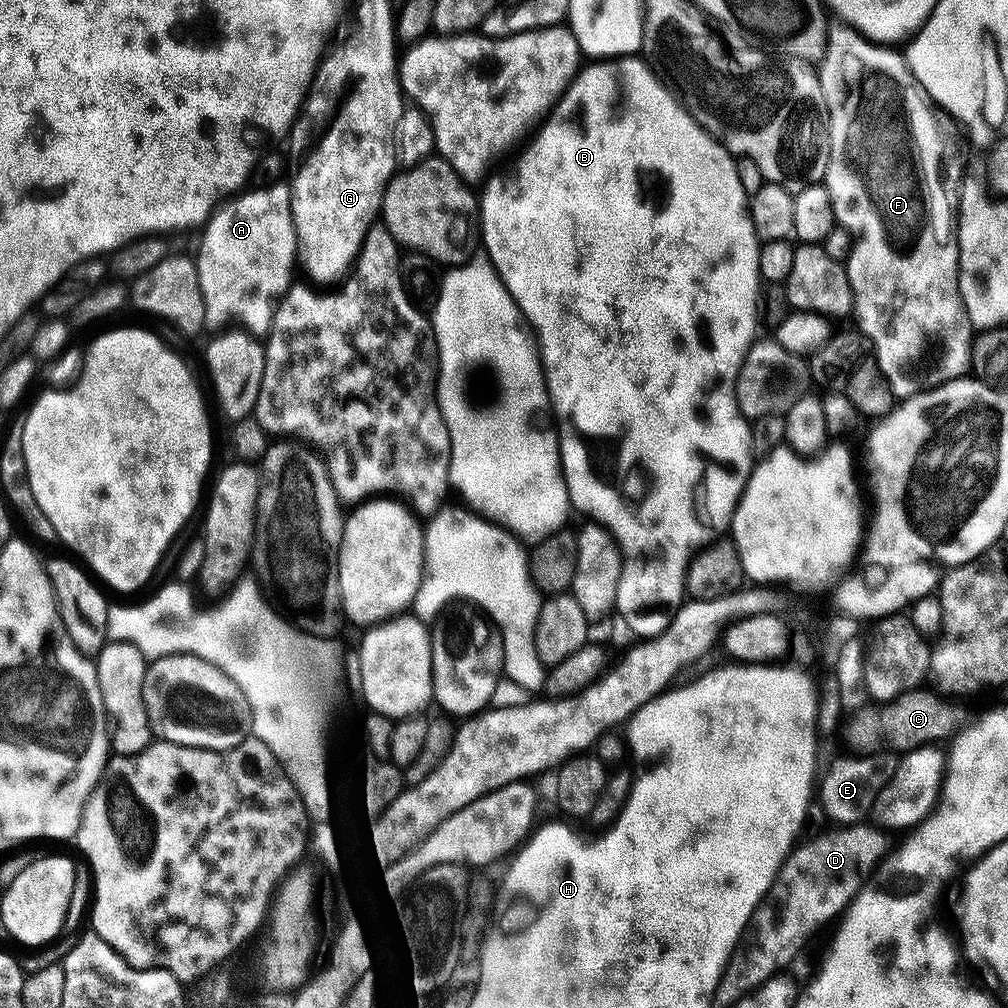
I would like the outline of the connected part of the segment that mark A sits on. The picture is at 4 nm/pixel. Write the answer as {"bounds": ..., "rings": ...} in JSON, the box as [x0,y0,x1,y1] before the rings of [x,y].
{"bounds":[194,183,298,334],"rings":[[[287,183],[272,184],[269,188],[256,188],[253,192],[249,190],[241,191],[239,194],[233,195],[227,202],[221,203],[216,211],[212,213],[210,219],[203,225],[204,237],[200,240],[200,253],[195,253],[194,259],[196,269],[198,270],[198,282],[202,286],[202,298],[206,306],[205,321],[209,325],[224,324],[220,326],[228,326],[231,320],[238,320],[247,331],[253,334],[264,334],[272,327],[272,314],[280,299],[285,292],[288,291],[293,283],[292,263],[295,265],[298,260],[296,251],[296,227],[292,221],[292,190]]]}

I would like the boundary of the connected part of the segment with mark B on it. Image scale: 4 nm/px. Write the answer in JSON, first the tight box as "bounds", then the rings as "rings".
{"bounds":[478,55,762,638],"rings":[[[631,55],[631,56],[626,56],[626,57],[623,57],[623,58],[604,58],[604,59],[601,59],[601,60],[600,60],[600,61],[599,61],[599,62],[592,62],[592,63],[589,63],[589,64],[592,64],[592,65],[590,65],[590,66],[589,66],[589,68],[588,68],[588,65],[587,65],[587,66],[584,66],[584,67],[581,67],[581,69],[580,69],[580,71],[579,71],[579,72],[577,72],[577,74],[576,74],[576,77],[575,77],[575,78],[574,78],[574,79],[573,79],[573,80],[572,80],[572,82],[571,82],[571,84],[569,84],[569,85],[568,85],[568,88],[567,88],[567,89],[566,89],[566,91],[565,91],[565,92],[564,92],[564,94],[563,94],[563,96],[561,96],[561,97],[560,97],[560,99],[559,99],[559,100],[557,100],[557,101],[556,101],[556,103],[555,103],[555,104],[553,104],[553,105],[552,105],[552,107],[551,107],[551,109],[550,109],[550,111],[549,111],[549,112],[548,112],[548,113],[547,113],[547,116],[546,116],[546,119],[548,119],[548,121],[546,121],[546,122],[545,122],[545,124],[544,124],[544,125],[542,125],[542,126],[541,126],[541,128],[540,128],[540,133],[538,133],[538,134],[537,134],[537,136],[536,136],[536,137],[534,137],[534,138],[533,138],[533,140],[532,140],[532,141],[530,141],[530,142],[529,142],[529,144],[528,144],[528,145],[526,145],[526,146],[525,146],[525,148],[524,148],[524,153],[522,153],[522,154],[521,154],[521,156],[520,156],[520,157],[518,157],[518,158],[517,158],[517,160],[516,160],[516,165],[514,165],[514,166],[513,166],[513,168],[512,168],[512,169],[510,169],[510,170],[509,170],[509,172],[500,172],[500,173],[498,173],[498,174],[497,174],[497,176],[492,176],[492,177],[490,177],[490,176],[491,176],[491,175],[489,175],[489,176],[488,176],[488,177],[487,177],[487,179],[485,179],[485,180],[484,180],[484,181],[483,181],[483,184],[484,184],[484,183],[485,183],[485,184],[484,184],[484,193],[483,193],[483,192],[482,192],[482,191],[481,191],[481,192],[480,192],[480,193],[479,193],[479,196],[478,196],[478,232],[479,232],[479,235],[480,235],[480,236],[481,236],[481,237],[482,237],[482,248],[483,248],[483,251],[484,251],[484,248],[485,248],[485,250],[486,250],[486,251],[488,251],[488,253],[486,253],[486,259],[487,259],[487,261],[488,261],[488,263],[490,263],[490,264],[492,264],[492,265],[493,265],[493,266],[494,266],[494,270],[495,270],[495,271],[496,271],[496,273],[497,273],[497,274],[499,274],[499,275],[500,275],[500,280],[501,280],[501,282],[503,282],[503,284],[504,284],[504,285],[505,285],[505,286],[506,286],[506,290],[507,290],[507,291],[508,291],[508,293],[510,293],[510,295],[511,295],[511,296],[512,296],[512,297],[513,297],[513,298],[514,298],[514,302],[515,302],[515,303],[516,303],[516,305],[517,305],[517,306],[518,306],[518,307],[519,307],[519,308],[520,308],[520,312],[521,312],[521,314],[523,314],[523,315],[524,315],[524,318],[525,318],[525,321],[526,321],[526,323],[527,323],[527,325],[528,325],[528,327],[529,327],[529,328],[531,328],[531,329],[532,329],[532,331],[533,331],[533,333],[534,333],[534,335],[535,335],[535,338],[536,338],[536,343],[537,343],[537,345],[538,345],[538,347],[539,347],[539,350],[540,350],[540,363],[541,363],[541,364],[543,364],[543,366],[544,366],[544,379],[545,379],[545,380],[547,380],[547,381],[548,381],[548,398],[549,398],[549,400],[551,400],[551,401],[552,401],[552,411],[553,411],[553,413],[554,413],[554,416],[555,416],[555,419],[556,419],[556,420],[557,420],[557,421],[558,421],[558,435],[559,435],[559,437],[560,437],[560,467],[561,467],[561,468],[563,468],[563,469],[564,469],[564,481],[565,481],[565,482],[566,482],[566,486],[567,486],[567,487],[568,487],[568,502],[569,502],[569,505],[571,505],[571,507],[572,507],[572,508],[573,508],[573,509],[575,509],[575,511],[576,511],[576,508],[577,508],[577,510],[578,510],[578,511],[580,511],[580,512],[581,512],[581,514],[582,514],[582,515],[584,515],[584,516],[588,516],[588,517],[584,517],[584,518],[587,518],[587,519],[588,519],[588,520],[589,520],[589,521],[592,521],[592,522],[595,522],[595,523],[598,523],[598,524],[603,524],[603,525],[604,525],[604,527],[605,527],[605,528],[607,528],[607,529],[608,529],[608,532],[609,532],[609,533],[611,533],[611,535],[612,535],[612,536],[613,536],[613,537],[615,537],[615,539],[616,539],[616,541],[617,541],[617,543],[618,543],[618,544],[620,544],[620,546],[621,546],[621,551],[622,551],[622,555],[623,555],[623,557],[624,557],[624,559],[625,559],[625,562],[624,562],[624,569],[623,569],[623,570],[622,570],[622,574],[621,574],[621,575],[620,575],[620,581],[619,581],[619,582],[618,582],[618,594],[617,594],[617,595],[616,595],[616,606],[615,606],[615,611],[616,611],[616,612],[617,612],[617,613],[619,613],[619,612],[620,612],[620,616],[621,616],[621,618],[622,618],[622,619],[624,619],[624,620],[625,620],[625,622],[626,622],[626,623],[628,623],[628,628],[629,628],[629,630],[630,630],[630,631],[632,631],[632,632],[637,632],[637,634],[638,634],[638,635],[637,635],[637,637],[640,637],[640,638],[651,638],[651,637],[653,637],[653,636],[657,636],[657,635],[658,635],[658,634],[662,634],[662,630],[666,630],[666,626],[670,626],[670,622],[671,622],[671,621],[672,621],[672,616],[673,616],[673,615],[674,615],[674,613],[676,613],[676,610],[677,610],[677,605],[679,605],[679,604],[680,604],[680,603],[681,603],[681,601],[683,601],[683,600],[684,600],[684,599],[685,599],[685,596],[686,596],[686,593],[685,593],[685,591],[684,591],[684,576],[685,576],[685,575],[686,575],[686,574],[687,574],[687,573],[688,573],[688,562],[689,562],[689,560],[691,560],[691,559],[692,559],[692,557],[693,557],[693,555],[694,555],[694,550],[696,550],[696,549],[699,549],[699,548],[700,548],[700,547],[701,547],[701,546],[703,546],[703,545],[705,545],[705,544],[710,544],[710,543],[712,543],[712,541],[713,541],[713,540],[715,540],[715,539],[717,539],[717,538],[720,538],[720,537],[723,537],[723,536],[724,536],[724,535],[725,535],[725,533],[727,533],[727,532],[728,532],[728,531],[729,531],[729,528],[730,528],[730,525],[731,525],[731,522],[732,522],[732,515],[734,515],[734,514],[735,514],[735,513],[736,513],[736,504],[737,504],[737,503],[738,503],[738,502],[739,502],[739,501],[740,501],[740,495],[742,495],[742,494],[743,494],[743,492],[744,492],[744,488],[745,488],[745,487],[746,487],[746,485],[747,485],[747,484],[748,484],[748,476],[749,476],[749,474],[750,474],[750,473],[752,473],[752,470],[753,470],[753,467],[754,467],[754,457],[753,457],[753,454],[752,454],[752,430],[751,430],[751,427],[750,427],[750,424],[749,424],[749,421],[747,421],[747,420],[745,420],[745,418],[744,418],[744,415],[742,415],[742,414],[741,414],[741,412],[740,412],[740,411],[739,411],[739,410],[738,410],[738,408],[737,408],[737,406],[736,406],[736,395],[735,395],[735,393],[736,393],[736,376],[737,376],[737,375],[738,375],[738,374],[739,374],[739,372],[740,372],[740,367],[741,367],[741,366],[742,366],[742,362],[743,362],[743,361],[744,361],[744,359],[745,359],[745,358],[746,358],[746,354],[747,354],[747,353],[748,353],[748,350],[749,350],[749,348],[751,348],[751,347],[752,347],[752,345],[753,345],[753,343],[754,343],[754,341],[755,341],[755,340],[756,340],[756,339],[757,339],[757,336],[758,336],[758,333],[756,333],[756,316],[757,316],[757,320],[758,320],[758,313],[759,313],[759,312],[760,312],[760,311],[761,311],[761,308],[762,308],[762,281],[761,281],[761,279],[760,279],[760,271],[759,271],[759,270],[758,270],[758,254],[759,254],[759,253],[760,253],[760,245],[761,245],[761,243],[762,243],[762,242],[761,242],[761,241],[760,241],[760,239],[758,239],[758,237],[756,237],[756,231],[755,231],[755,230],[754,230],[754,226],[753,226],[753,225],[752,225],[752,219],[751,219],[751,218],[750,218],[750,214],[749,214],[749,213],[748,213],[748,201],[749,201],[749,199],[750,199],[750,197],[748,197],[748,196],[747,196],[747,194],[746,194],[746,193],[745,193],[745,192],[744,192],[744,191],[743,191],[743,190],[742,190],[742,182],[738,182],[738,170],[737,170],[737,169],[736,169],[736,161],[735,161],[735,159],[734,159],[734,157],[733,157],[733,155],[732,155],[732,153],[730,153],[730,152],[727,152],[727,150],[726,150],[726,149],[725,149],[725,148],[724,148],[724,147],[722,147],[722,145],[720,145],[720,143],[719,143],[719,142],[718,142],[718,141],[716,141],[716,140],[715,140],[715,139],[714,139],[714,138],[713,138],[713,137],[712,137],[712,136],[711,136],[711,135],[710,135],[710,133],[709,133],[709,132],[707,132],[707,130],[705,130],[705,129],[704,129],[704,127],[702,127],[702,125],[700,125],[700,124],[699,124],[699,122],[697,122],[697,121],[696,121],[696,119],[695,119],[695,118],[694,118],[694,117],[693,117],[693,116],[692,116],[692,115],[691,115],[691,114],[690,114],[690,113],[688,113],[688,112],[687,112],[687,111],[686,111],[686,109],[685,109],[685,108],[684,108],[684,106],[683,106],[683,104],[681,104],[681,103],[680,103],[680,101],[679,101],[679,100],[677,100],[677,99],[676,99],[676,97],[675,97],[675,95],[673,95],[673,93],[671,93],[671,92],[669,92],[669,91],[668,91],[668,89],[667,89],[667,88],[665,88],[665,87],[664,87],[664,85],[663,85],[663,84],[661,84],[661,83],[660,83],[660,80],[659,80],[659,78],[657,78],[657,77],[656,77],[656,74],[655,74],[655,72],[653,72],[653,71],[652,71],[652,69],[651,69],[651,68],[649,68],[649,67],[648,67],[648,65],[647,65],[647,63],[645,63],[645,61],[644,61],[644,60],[643,60],[643,59],[640,59],[640,58],[637,58],[637,57],[636,57],[636,56],[635,56],[635,55]]]}

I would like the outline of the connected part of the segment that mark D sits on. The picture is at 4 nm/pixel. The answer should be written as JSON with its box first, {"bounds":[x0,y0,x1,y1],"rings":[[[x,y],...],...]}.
{"bounds":[720,822,889,992],"rings":[[[861,822],[832,831],[836,832],[824,832],[805,844],[797,843],[789,852],[770,890],[760,899],[760,905],[748,919],[748,927],[728,960],[732,968],[724,967],[720,981],[728,992],[748,988],[748,984],[756,980],[756,972],[752,972],[752,968],[783,973],[787,969],[784,967],[799,954],[804,939],[827,920],[840,916],[860,889],[871,881],[868,879],[879,866],[880,859],[889,855],[889,833],[879,826]]]}

